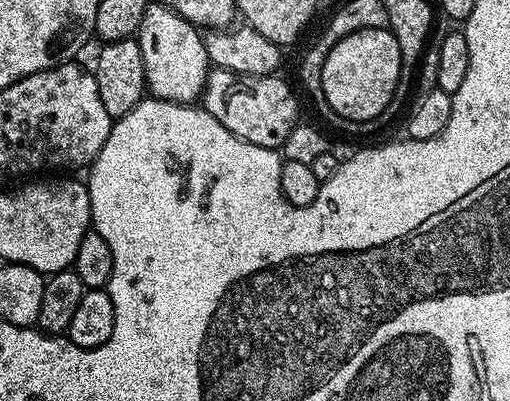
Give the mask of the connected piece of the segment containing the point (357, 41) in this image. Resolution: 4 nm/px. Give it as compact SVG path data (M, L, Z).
M366 29L342 37L330 49L322 65L322 89L330 109L338 113L349 124L368 123L379 120L380 114L390 105L394 89L400 76L400 54L398 41L394 41L387 29Z

